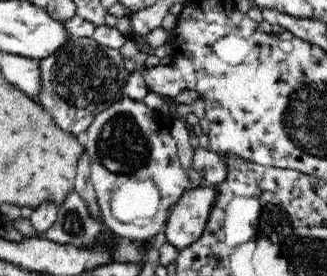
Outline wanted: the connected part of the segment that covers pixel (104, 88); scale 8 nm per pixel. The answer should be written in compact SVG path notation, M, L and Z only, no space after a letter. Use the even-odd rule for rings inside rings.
M70 37L54 55L39 60L39 63L42 79L39 104L53 117L60 129L77 136L84 134L98 113L102 113L124 96L122 88L129 79L119 50L100 45L93 37Z

